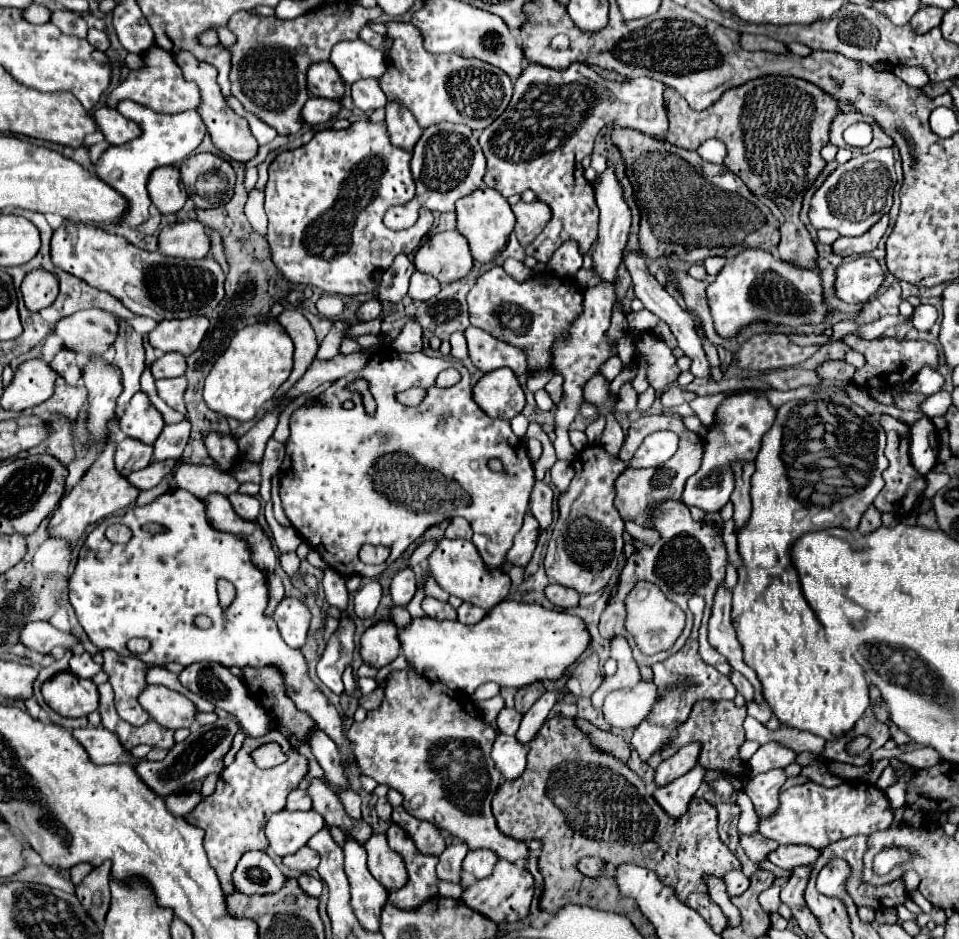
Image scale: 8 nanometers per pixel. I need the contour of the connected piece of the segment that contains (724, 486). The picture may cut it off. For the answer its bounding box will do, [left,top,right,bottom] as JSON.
[681,390,775,514]

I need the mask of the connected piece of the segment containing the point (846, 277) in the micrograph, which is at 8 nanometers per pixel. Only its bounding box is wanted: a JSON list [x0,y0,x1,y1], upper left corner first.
[837,256,883,302]

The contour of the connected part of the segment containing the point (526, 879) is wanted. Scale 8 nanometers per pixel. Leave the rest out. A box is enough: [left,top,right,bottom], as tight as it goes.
[461,860,535,922]

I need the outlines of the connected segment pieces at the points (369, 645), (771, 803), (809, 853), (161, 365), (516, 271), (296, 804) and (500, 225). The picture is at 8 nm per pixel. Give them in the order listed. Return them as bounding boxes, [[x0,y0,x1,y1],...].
[[361,618,401,668],[745,768,787,816],[767,846,819,870],[151,352,187,380],[503,258,531,282],[287,788,313,810],[457,186,515,262]]

